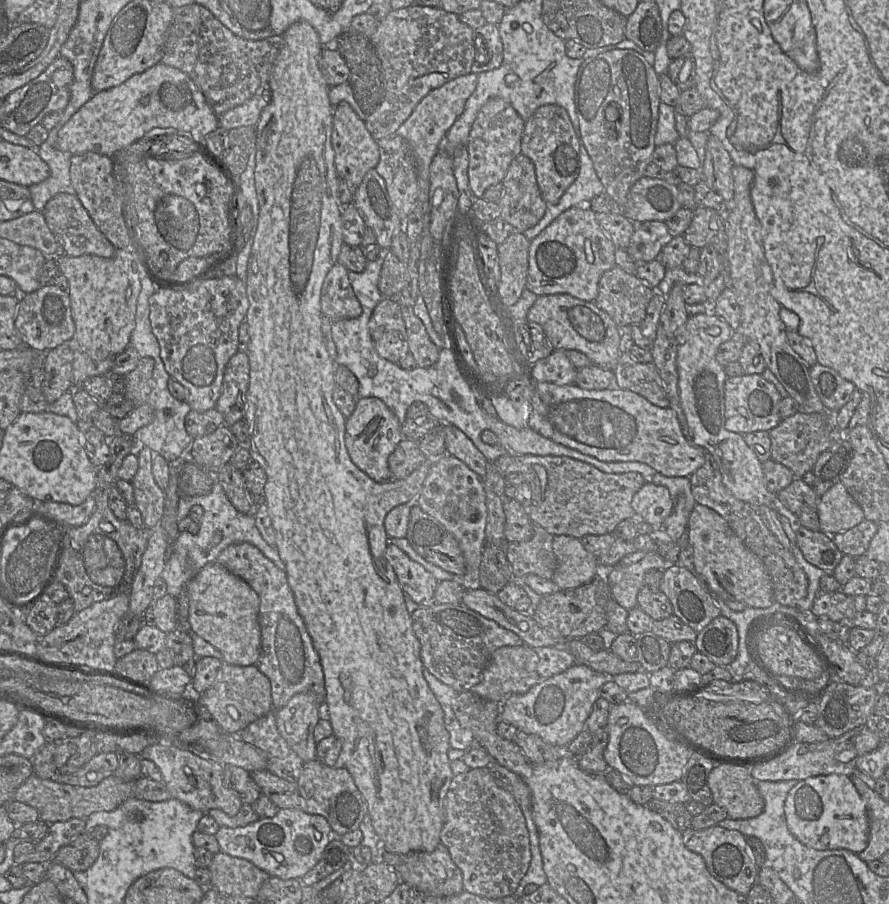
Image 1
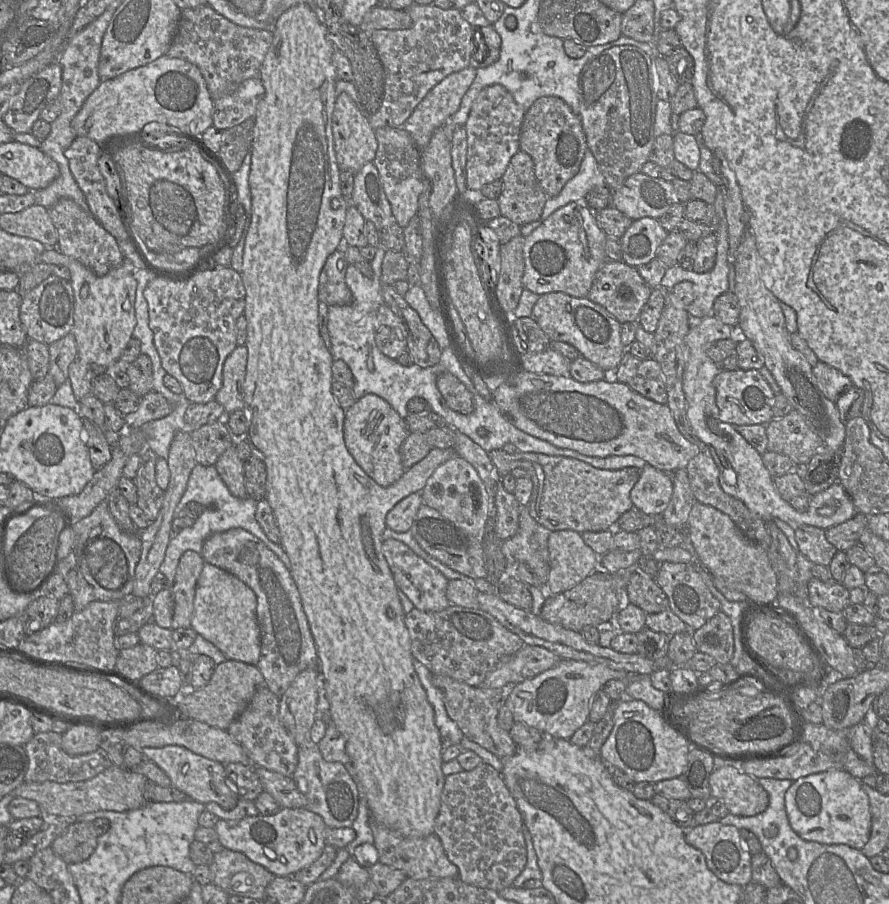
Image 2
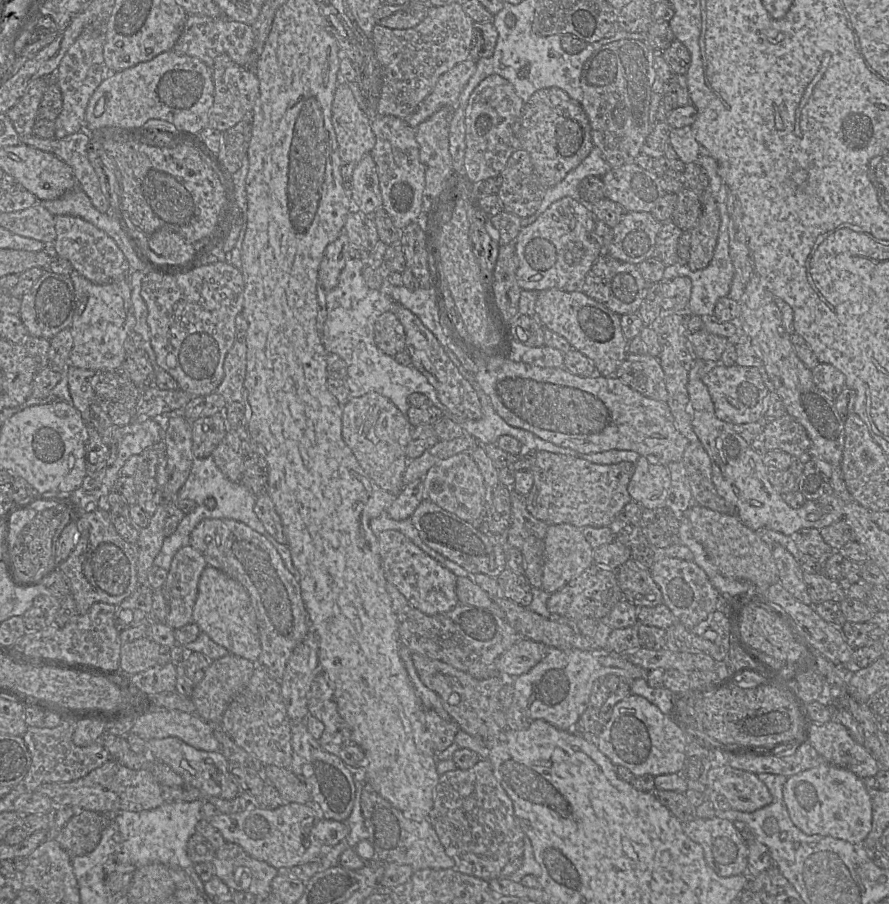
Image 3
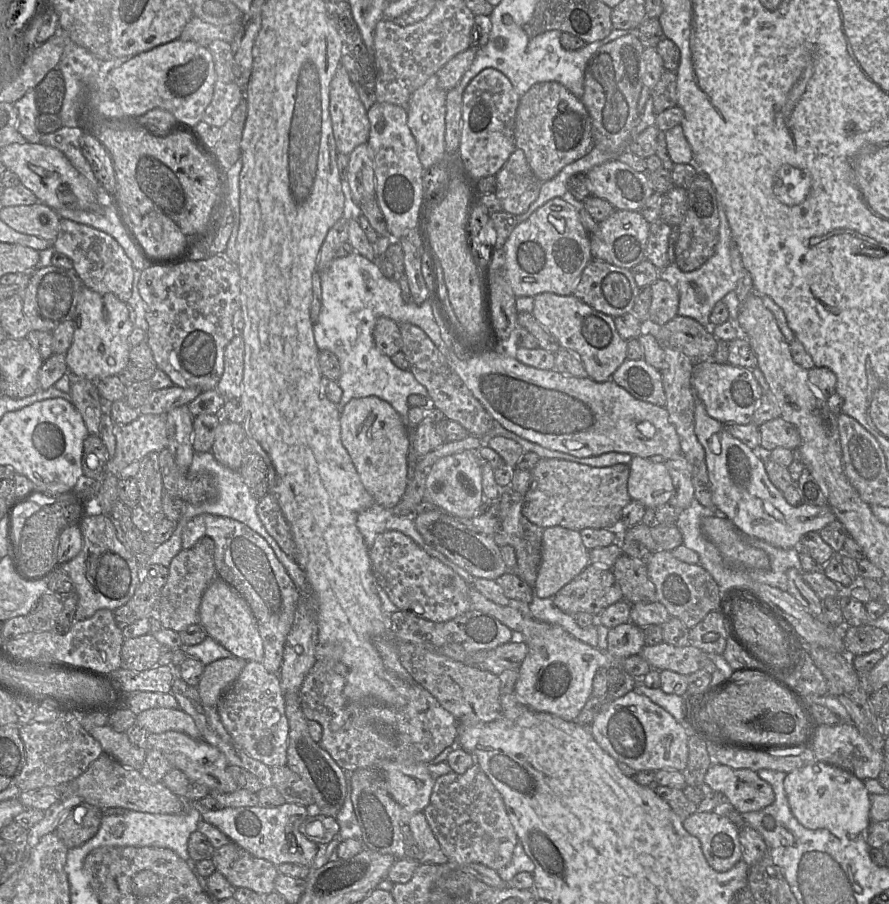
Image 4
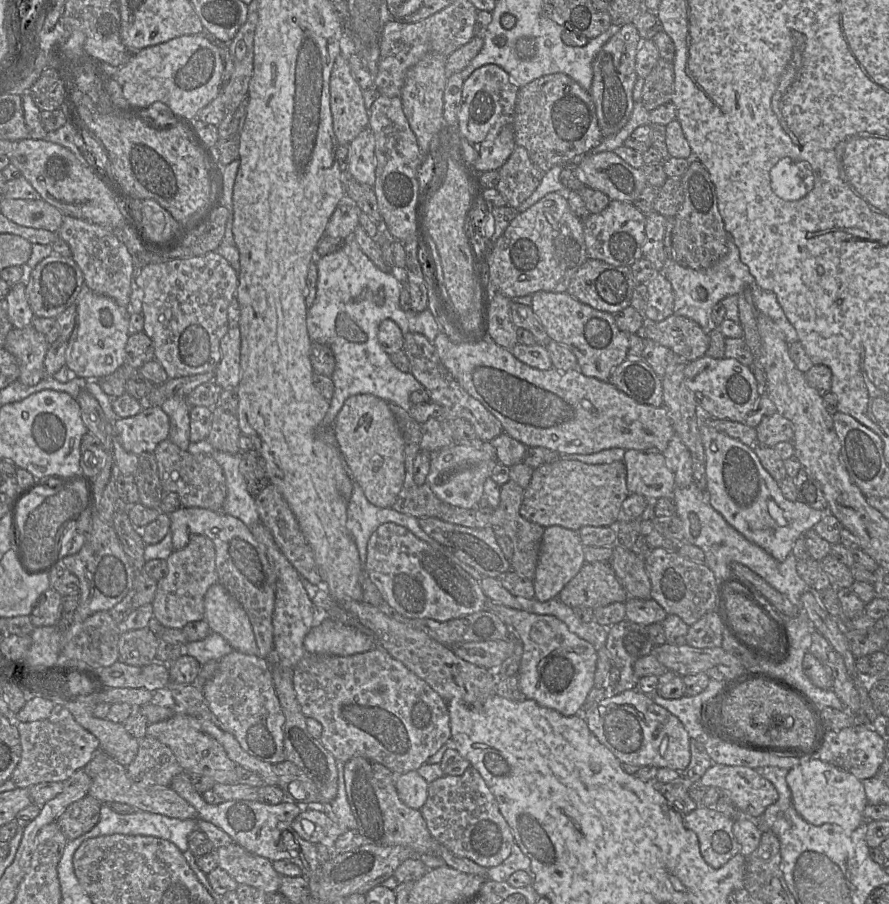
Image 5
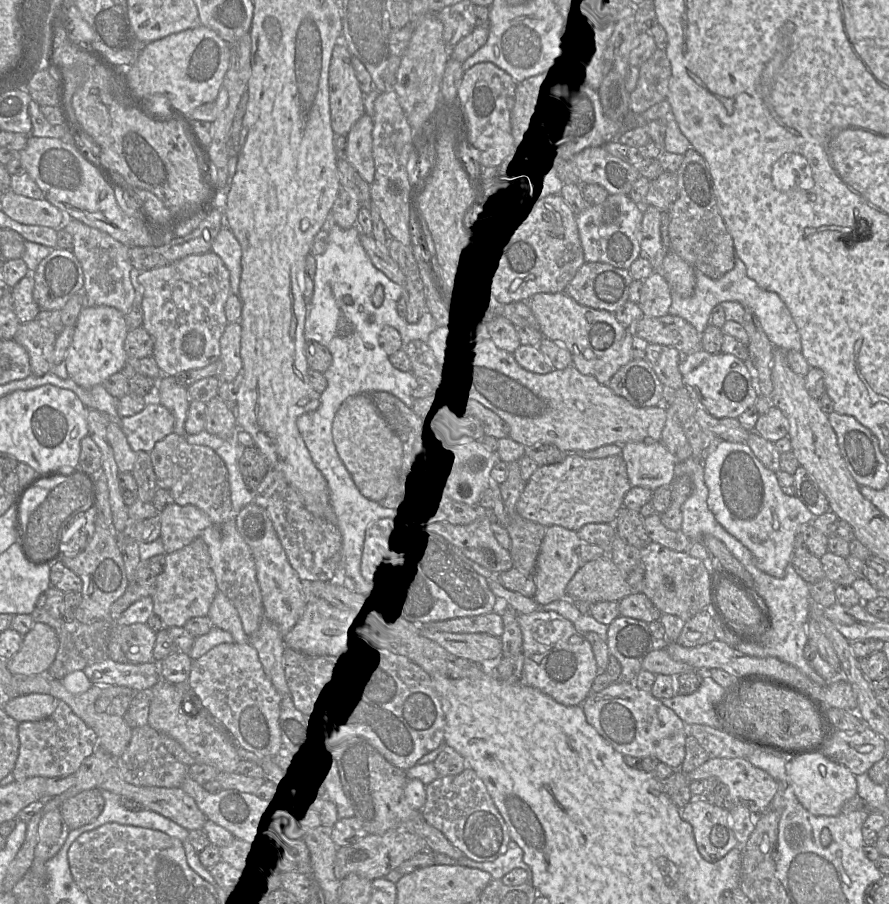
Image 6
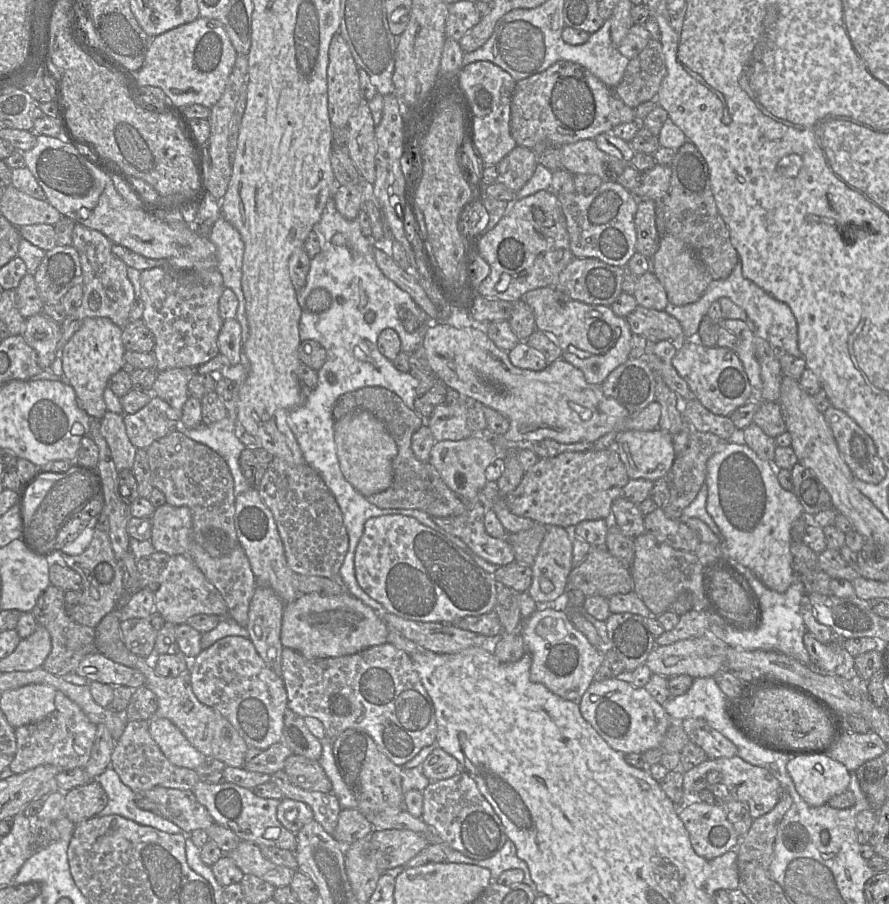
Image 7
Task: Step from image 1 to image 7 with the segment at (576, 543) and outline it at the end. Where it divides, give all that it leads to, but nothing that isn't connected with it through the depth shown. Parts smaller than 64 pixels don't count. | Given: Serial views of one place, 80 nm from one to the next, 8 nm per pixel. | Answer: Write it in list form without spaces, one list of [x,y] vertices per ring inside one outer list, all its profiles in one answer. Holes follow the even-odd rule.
[[[548,526],[540,545],[538,554],[532,565],[532,584],[528,594],[536,603],[554,602],[566,591],[567,578],[573,567],[573,536],[560,526]]]

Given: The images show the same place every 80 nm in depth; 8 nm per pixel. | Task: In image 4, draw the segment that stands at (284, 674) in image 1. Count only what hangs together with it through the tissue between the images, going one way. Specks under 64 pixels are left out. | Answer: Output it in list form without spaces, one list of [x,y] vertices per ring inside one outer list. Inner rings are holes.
[[[212,514],[198,515],[192,518],[183,530],[182,549],[192,548],[203,537],[209,537],[214,541],[214,564],[217,576],[233,587],[247,601],[253,612],[263,643],[262,664],[267,671],[278,674],[283,661],[285,641],[291,630],[298,602],[301,599],[299,589],[269,544],[245,524]]]

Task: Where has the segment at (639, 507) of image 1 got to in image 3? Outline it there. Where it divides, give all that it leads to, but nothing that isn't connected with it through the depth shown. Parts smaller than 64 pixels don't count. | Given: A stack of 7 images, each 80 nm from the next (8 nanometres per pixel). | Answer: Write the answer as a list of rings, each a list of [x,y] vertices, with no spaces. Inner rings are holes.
[[[641,456],[634,465],[635,470],[628,484],[631,499],[646,509],[656,510],[666,506],[671,487],[667,466],[652,464]]]

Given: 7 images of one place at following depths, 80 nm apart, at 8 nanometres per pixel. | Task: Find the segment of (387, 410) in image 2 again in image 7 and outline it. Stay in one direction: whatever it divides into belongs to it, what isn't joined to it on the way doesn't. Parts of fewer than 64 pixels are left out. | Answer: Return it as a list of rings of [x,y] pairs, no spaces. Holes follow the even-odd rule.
[[[356,411],[334,423],[337,457],[345,479],[364,497],[382,492],[393,481],[393,460],[398,449],[385,425],[369,411]]]

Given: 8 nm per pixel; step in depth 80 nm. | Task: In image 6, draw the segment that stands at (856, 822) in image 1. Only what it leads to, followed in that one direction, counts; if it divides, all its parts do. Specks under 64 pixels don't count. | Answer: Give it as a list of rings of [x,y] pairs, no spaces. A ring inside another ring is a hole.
[[[822,753],[801,755],[786,762],[786,773],[801,805],[815,816],[837,816],[844,804],[857,795],[855,775]]]

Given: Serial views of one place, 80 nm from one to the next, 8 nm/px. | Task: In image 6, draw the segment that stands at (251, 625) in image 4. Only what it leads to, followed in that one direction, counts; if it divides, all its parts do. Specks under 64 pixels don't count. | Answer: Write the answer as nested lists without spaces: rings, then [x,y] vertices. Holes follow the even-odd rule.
[[[221,591],[216,593],[207,616],[215,627],[229,632],[234,643],[249,643],[249,636],[243,630],[237,609]]]

